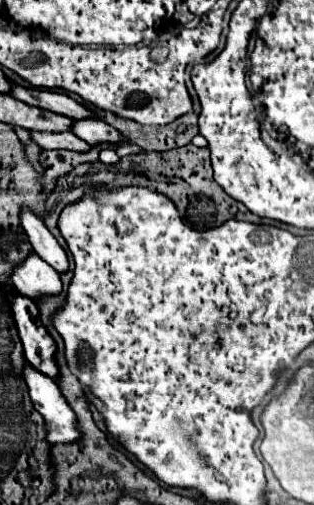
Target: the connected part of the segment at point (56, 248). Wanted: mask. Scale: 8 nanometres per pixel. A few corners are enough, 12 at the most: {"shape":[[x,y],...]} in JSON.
{"shape":[[29,209],[21,223],[33,251],[63,275],[67,255],[51,231]]}

